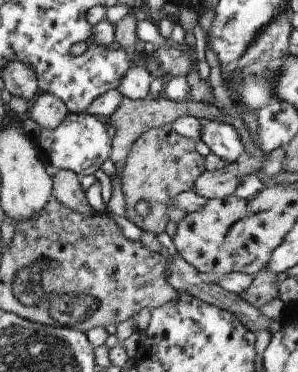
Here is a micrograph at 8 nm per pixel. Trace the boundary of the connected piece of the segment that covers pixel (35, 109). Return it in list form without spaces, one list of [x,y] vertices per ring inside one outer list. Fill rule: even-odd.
[[[41,92],[31,104],[30,115],[42,128],[56,129],[66,117],[69,109],[57,95]]]

